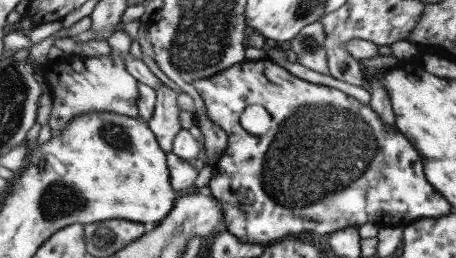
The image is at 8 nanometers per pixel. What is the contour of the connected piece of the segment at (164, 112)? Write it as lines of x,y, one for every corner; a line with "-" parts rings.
162,84
157,89
159,93
157,113
149,122
161,142
161,146
169,153
174,152
175,141
178,134
185,128
180,110
180,92
172,89
170,85

